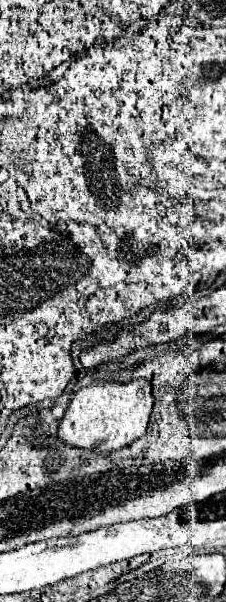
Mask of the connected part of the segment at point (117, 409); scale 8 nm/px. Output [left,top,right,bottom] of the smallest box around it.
[58,378,154,452]

